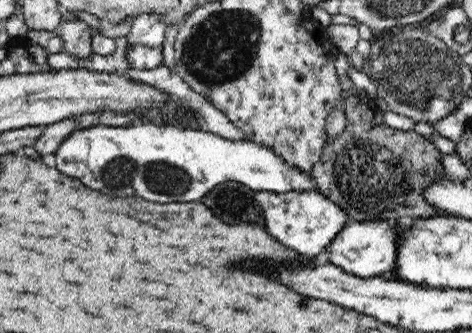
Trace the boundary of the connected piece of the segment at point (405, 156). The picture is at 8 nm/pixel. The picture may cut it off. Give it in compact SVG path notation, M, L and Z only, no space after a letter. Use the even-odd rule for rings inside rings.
M357 88L342 102L341 109L346 117L345 129L341 135L328 138L322 149L320 161L312 167L312 179L317 190L321 195L341 206L341 209L347 213L350 223L369 221L397 223L431 216L451 216L450 213L429 205L424 198L424 189L432 184L433 180L445 176L442 165L443 155L435 144L427 140L427 137L417 134L414 130L403 131L388 126L371 98L367 91Z

